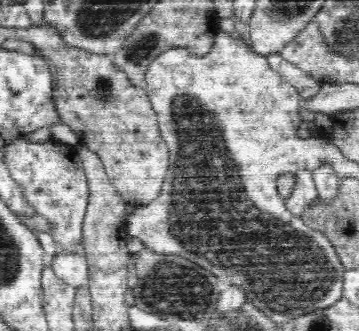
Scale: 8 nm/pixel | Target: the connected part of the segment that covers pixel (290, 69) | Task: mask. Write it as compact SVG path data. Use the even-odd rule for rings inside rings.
M279 53L271 54L267 58L270 67L292 84L301 98L310 99L320 91L320 83L315 78L301 71L295 64L288 63Z

